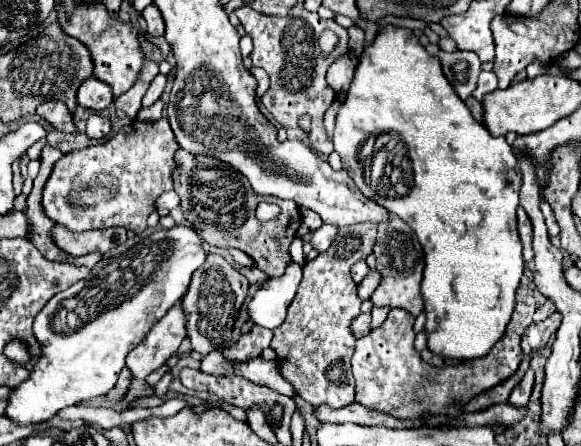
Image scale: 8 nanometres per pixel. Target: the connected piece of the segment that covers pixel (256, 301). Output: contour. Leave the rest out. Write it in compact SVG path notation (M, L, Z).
M291 263L285 275L267 279L267 283L255 293L249 303L249 317L267 329L275 329L285 319L285 311L293 301L297 287L301 283L303 265Z

